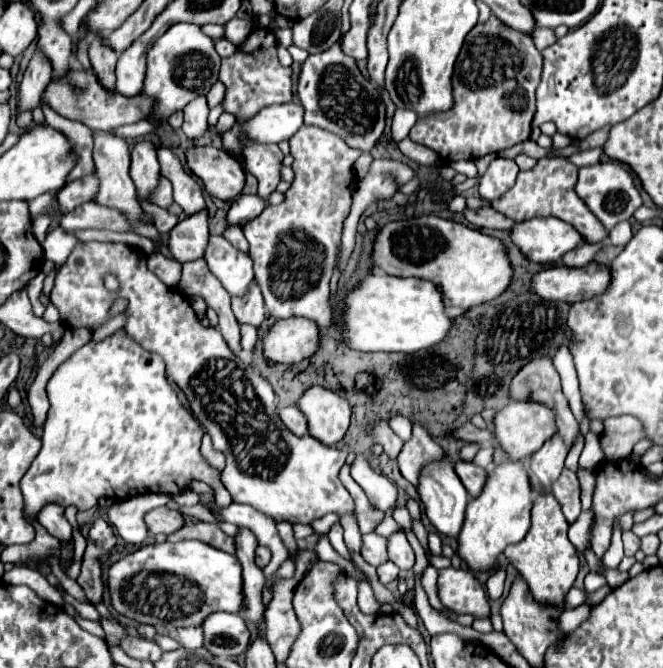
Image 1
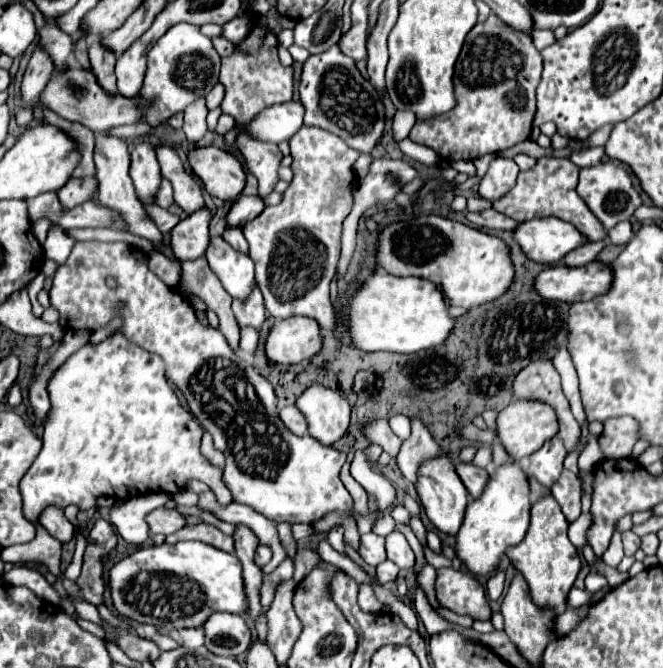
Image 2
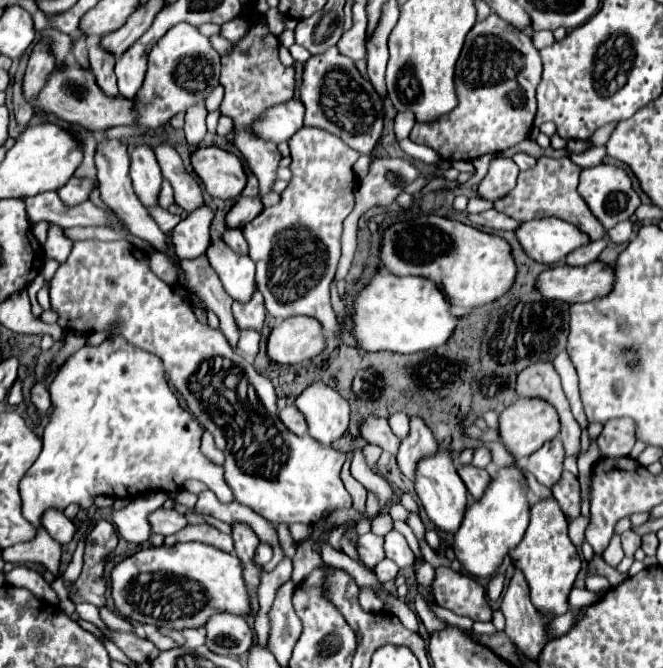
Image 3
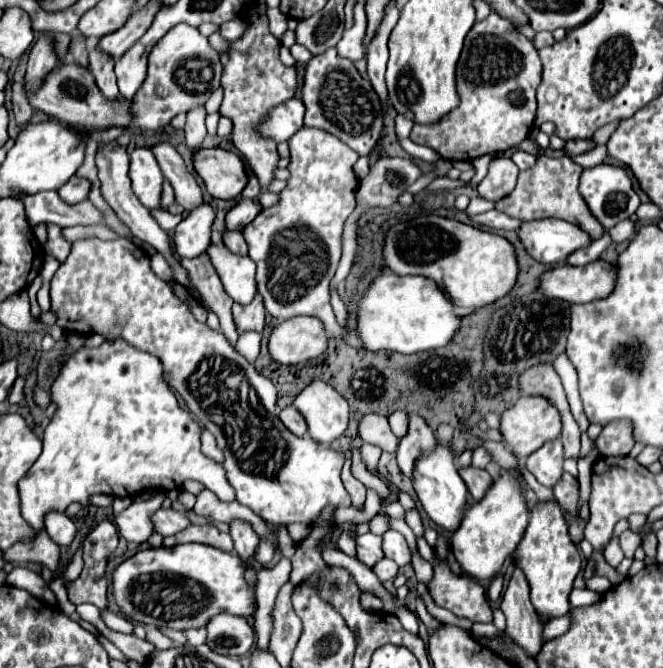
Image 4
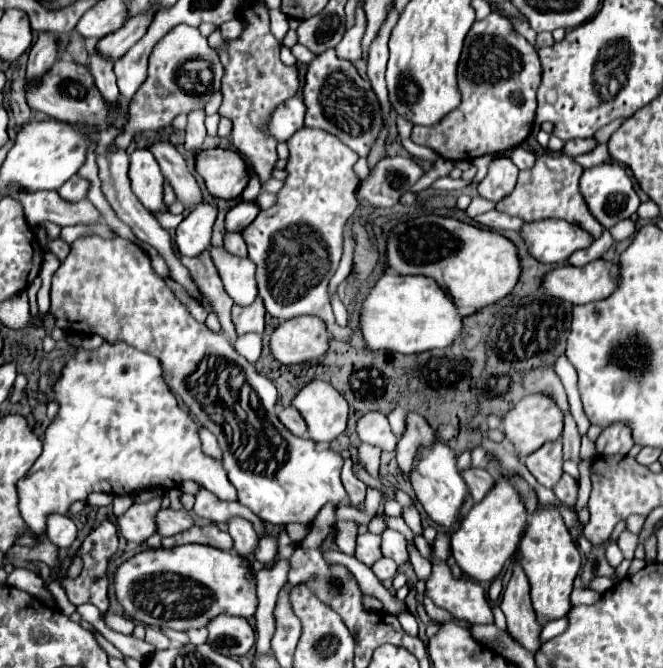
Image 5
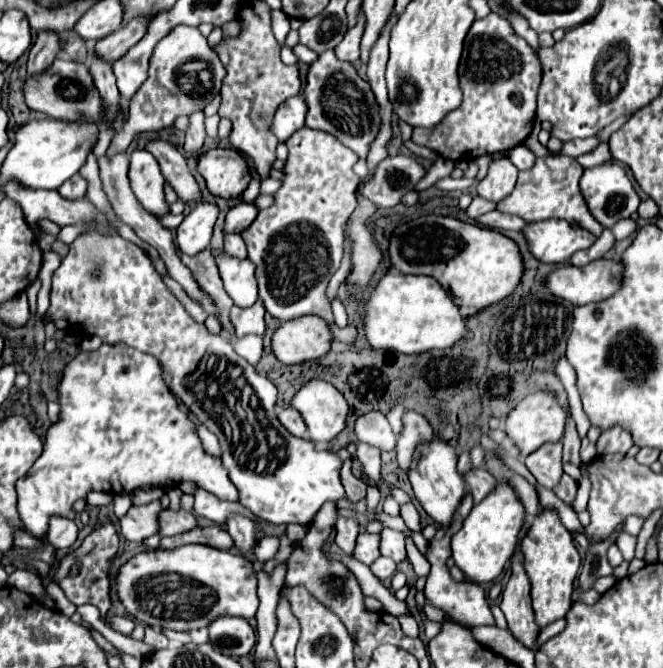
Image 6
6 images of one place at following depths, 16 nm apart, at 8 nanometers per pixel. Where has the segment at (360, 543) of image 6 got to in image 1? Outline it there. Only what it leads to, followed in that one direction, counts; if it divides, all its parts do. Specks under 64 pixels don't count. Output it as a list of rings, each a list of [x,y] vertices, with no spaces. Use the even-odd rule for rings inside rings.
[[[366,534],[364,536],[364,548],[362,548],[362,558],[378,568],[388,560],[388,550],[386,550],[386,538],[378,534]]]

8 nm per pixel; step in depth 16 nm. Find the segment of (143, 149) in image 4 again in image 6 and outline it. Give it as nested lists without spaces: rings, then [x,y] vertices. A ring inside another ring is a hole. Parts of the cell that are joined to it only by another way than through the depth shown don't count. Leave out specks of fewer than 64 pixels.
[[[134,150],[130,154],[130,172],[128,172],[132,192],[150,214],[160,216],[168,212],[164,204],[164,176],[158,168],[156,158],[148,150]]]

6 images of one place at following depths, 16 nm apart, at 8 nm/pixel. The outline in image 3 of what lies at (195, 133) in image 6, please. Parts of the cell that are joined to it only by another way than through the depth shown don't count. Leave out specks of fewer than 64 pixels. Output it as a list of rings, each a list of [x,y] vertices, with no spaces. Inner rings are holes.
[[[194,104],[188,108],[186,118],[184,118],[184,134],[190,146],[198,146],[198,142],[206,136],[206,106],[204,104]]]

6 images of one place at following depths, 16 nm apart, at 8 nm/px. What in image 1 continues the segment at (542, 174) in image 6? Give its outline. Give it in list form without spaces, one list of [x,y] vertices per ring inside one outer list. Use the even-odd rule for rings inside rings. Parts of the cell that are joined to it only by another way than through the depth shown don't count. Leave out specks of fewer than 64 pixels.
[[[540,158],[532,170],[518,172],[516,184],[500,198],[490,200],[490,206],[496,212],[512,218],[514,222],[522,222],[534,216],[556,216],[568,224],[572,224],[580,236],[588,244],[598,244],[608,238],[608,230],[596,220],[596,216],[582,204],[582,200],[574,192],[574,184],[578,180],[578,168],[564,158]]]

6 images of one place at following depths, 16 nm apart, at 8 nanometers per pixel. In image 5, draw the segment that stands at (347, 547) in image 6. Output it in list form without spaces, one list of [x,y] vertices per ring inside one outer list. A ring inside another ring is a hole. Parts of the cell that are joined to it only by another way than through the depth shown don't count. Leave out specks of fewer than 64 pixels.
[[[338,522],[336,524],[336,530],[338,530],[338,538],[336,538],[336,544],[338,548],[348,554],[348,556],[354,556],[354,540],[356,540],[356,524],[354,522]]]

